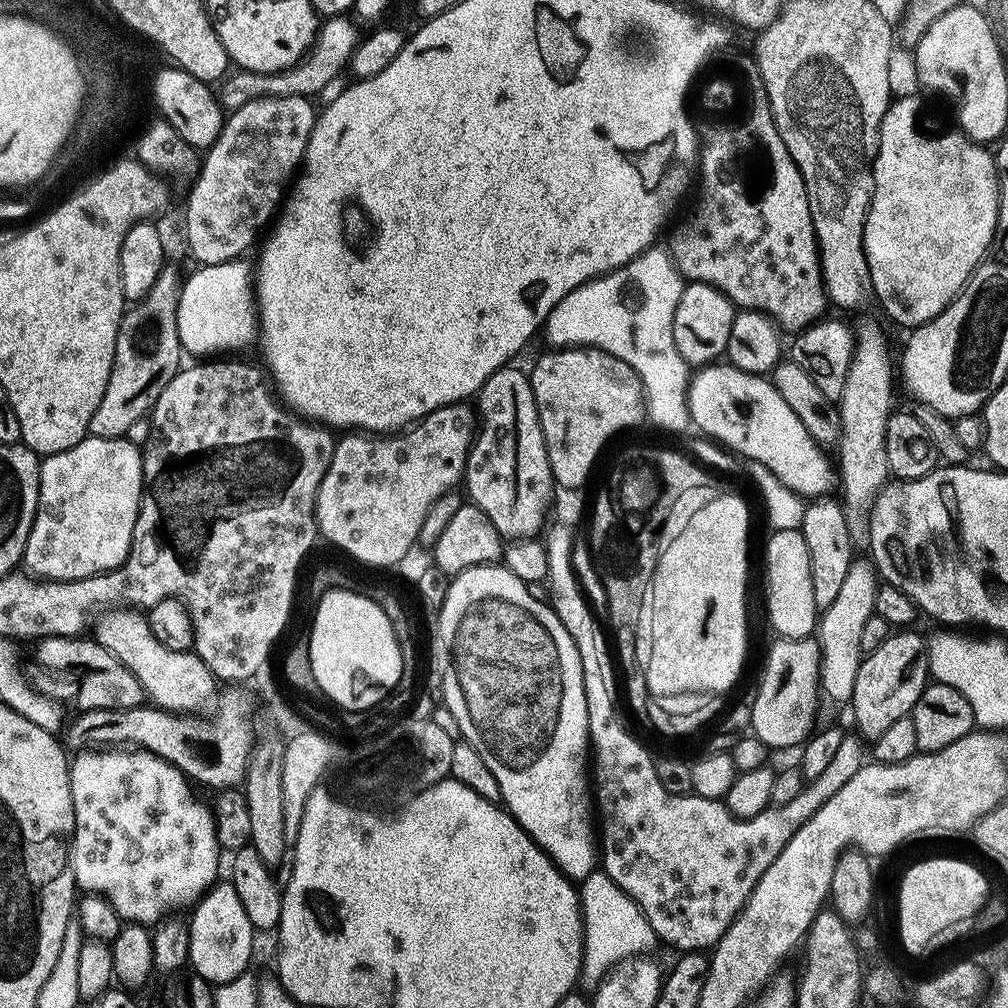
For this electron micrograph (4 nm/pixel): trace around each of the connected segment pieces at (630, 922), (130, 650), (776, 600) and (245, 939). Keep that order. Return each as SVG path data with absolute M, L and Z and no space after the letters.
M602 870L591 872L578 891L586 929L586 963L582 976L592 986L598 985L616 965L633 957L643 957L652 952L652 947L657 947L658 941L650 922L646 922L646 914L642 914L638 902L634 902L614 878Z
M131 606L113 608L105 611L95 624L96 643L110 650L110 654L114 654L114 658L118 658L118 662L130 670L134 678L138 678L145 697L155 707L167 713L196 714L201 711L199 708L203 704L213 703L218 692L218 681L210 669L196 656L195 651L176 652L161 643L152 633L148 617L143 611Z
M799 530L773 531L764 544L764 576L768 579L768 620L785 640L811 637L818 623L818 609L814 602L814 582L810 579L810 552Z
M217 882L194 905L188 920L190 954L188 964L195 975L213 986L228 984L249 971L254 929L231 882Z

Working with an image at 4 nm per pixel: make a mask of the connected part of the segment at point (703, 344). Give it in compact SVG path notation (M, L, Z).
M685 283L682 290L682 298L678 300L678 310L674 312L674 344L678 346L678 354L690 366L707 366L719 361L725 355L727 342L730 339L730 330L734 325L737 307L726 294L722 294L714 286L709 284Z

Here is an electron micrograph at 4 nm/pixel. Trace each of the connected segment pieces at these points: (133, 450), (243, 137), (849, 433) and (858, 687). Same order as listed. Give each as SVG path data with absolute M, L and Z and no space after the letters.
M89 434L82 442L78 442L78 446L70 446L70 450L43 457L40 461L36 517L24 547L22 561L27 575L63 582L111 572L128 557L143 489L144 458L141 449L127 438L98 438Z
M300 95L263 96L251 99L227 115L223 130L201 161L186 204L186 240L199 265L217 268L231 263L275 217L284 198L283 182L301 167L309 134L316 124L317 113L311 104L309 97Z
M874 318L862 319L854 328L854 343L851 364L846 374L846 383L838 401L840 410L840 464L838 460L838 482L840 485L841 508L846 528L851 539L865 539L868 533L869 514L876 495L888 482L889 463L886 453L886 422L892 413L892 376L894 380L894 366L890 364L890 350L888 340L881 324Z
M916 630L889 631L883 642L871 649L858 666L850 709L855 731L865 742L882 738L882 733L898 718L911 716L918 698L922 698L922 690L930 683L928 645L924 636L912 631Z

